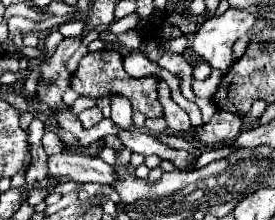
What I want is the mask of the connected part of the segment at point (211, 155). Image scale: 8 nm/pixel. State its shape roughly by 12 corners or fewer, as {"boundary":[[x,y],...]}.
{"boundary":[[208,149],[197,159],[194,168],[228,157],[234,149]]}

